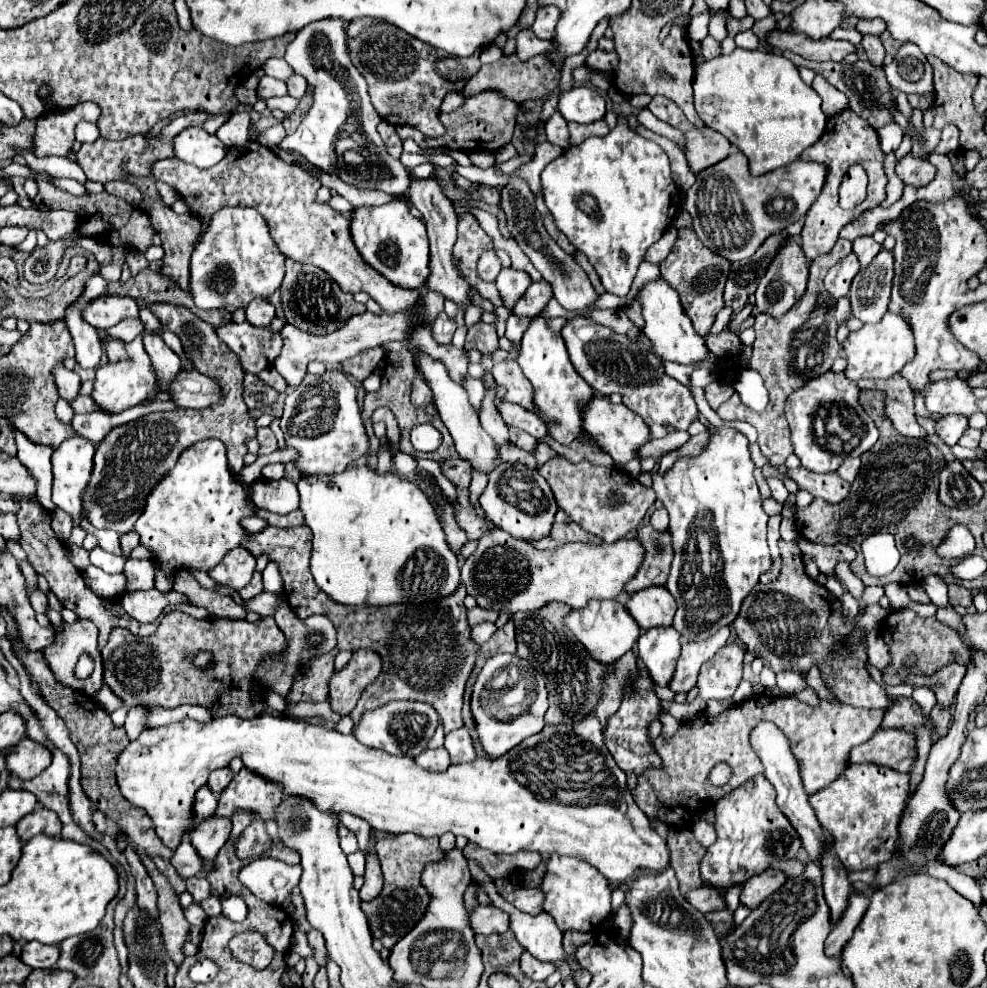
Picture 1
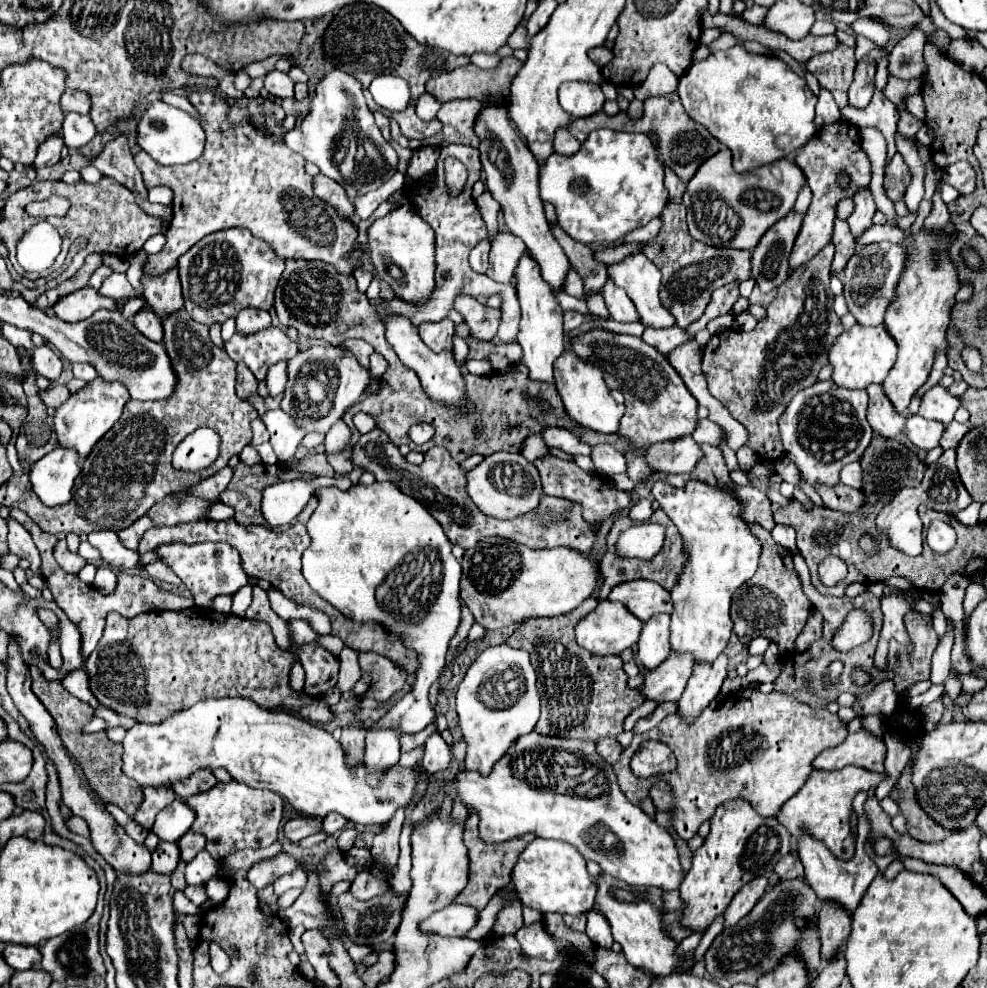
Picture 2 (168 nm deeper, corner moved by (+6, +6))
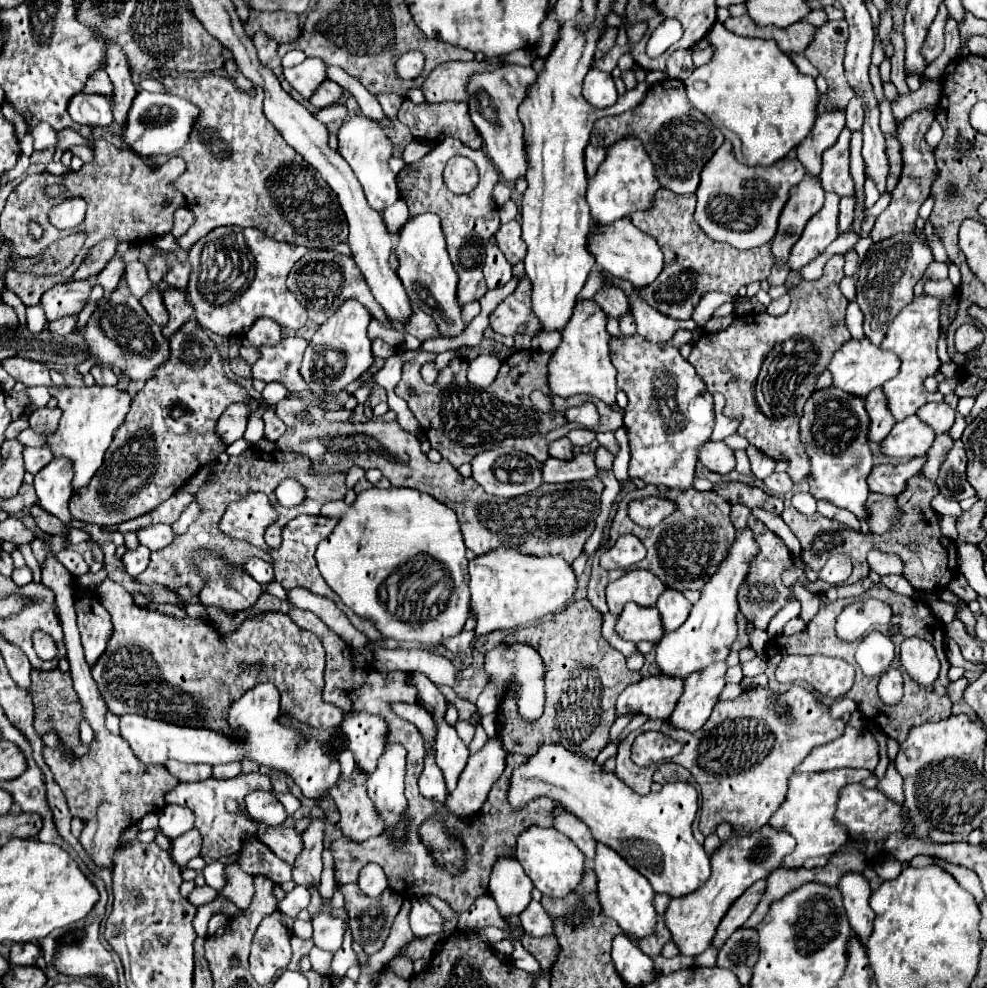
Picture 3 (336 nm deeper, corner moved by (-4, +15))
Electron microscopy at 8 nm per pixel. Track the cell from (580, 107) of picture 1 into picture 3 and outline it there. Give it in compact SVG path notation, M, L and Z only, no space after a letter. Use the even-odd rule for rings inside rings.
M592 69L584 79L582 95L596 109L614 105L616 103L616 87L614 87L612 75L602 73L600 69Z

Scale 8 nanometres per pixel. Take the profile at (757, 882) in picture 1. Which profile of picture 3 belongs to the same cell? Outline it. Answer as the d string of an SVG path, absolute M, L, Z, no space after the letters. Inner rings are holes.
M756 881L754 885L750 885L738 899L736 903L728 909L728 913L724 915L722 923L718 925L718 931L716 931L716 937L712 941L714 947L720 947L738 927L742 927L748 917L754 913L756 905L760 903L762 895L764 895L764 887L766 887L766 881Z

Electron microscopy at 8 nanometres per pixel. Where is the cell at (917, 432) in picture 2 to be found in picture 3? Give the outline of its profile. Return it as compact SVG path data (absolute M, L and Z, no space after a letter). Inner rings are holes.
M918 415L896 423L892 433L882 441L882 453L888 457L918 457L924 455L934 443L934 429L922 425Z

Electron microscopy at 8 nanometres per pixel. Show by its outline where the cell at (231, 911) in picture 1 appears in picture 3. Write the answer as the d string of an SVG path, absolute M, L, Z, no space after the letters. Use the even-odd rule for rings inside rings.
M210 861L204 867L204 879L210 887L220 891L226 885L226 865L222 861Z

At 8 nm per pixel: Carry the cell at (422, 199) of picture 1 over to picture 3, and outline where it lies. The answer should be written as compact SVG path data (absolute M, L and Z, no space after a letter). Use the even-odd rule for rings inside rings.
M520 279L518 287L490 313L490 327L504 337L514 337L516 333L536 335L540 331L538 319L530 305L528 279Z

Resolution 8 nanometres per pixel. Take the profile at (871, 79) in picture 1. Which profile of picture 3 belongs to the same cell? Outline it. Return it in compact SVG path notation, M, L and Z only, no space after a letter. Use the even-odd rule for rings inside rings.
M844 19L828 21L828 25L818 29L812 45L804 51L808 61L826 77L828 109L830 107L846 109L848 101L854 95L854 91L850 91L850 85L844 75L844 65L842 65L846 41L848 41L848 23Z

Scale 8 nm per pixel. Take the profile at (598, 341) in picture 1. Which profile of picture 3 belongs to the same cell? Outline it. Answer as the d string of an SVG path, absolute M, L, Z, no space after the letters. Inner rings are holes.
M642 335L610 337L610 357L614 361L614 367L618 369L618 387L628 395L628 405L624 409L624 429L630 445L630 477L638 477L644 483L652 485L662 483L674 489L690 489L698 461L698 447L710 439L714 427L712 395L708 393L706 385L702 385L698 373L672 343L654 345Z

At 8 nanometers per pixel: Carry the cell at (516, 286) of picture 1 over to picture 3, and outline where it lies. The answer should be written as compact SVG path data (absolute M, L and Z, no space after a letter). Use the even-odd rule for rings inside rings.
M516 219L506 223L506 225L500 225L500 229L496 233L498 247L510 265L516 265L526 255L526 243L522 241L520 235L522 235L522 229L520 229L520 223Z

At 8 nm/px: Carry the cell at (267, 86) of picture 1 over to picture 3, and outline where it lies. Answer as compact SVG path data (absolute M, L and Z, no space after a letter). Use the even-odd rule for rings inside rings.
M306 59L304 63L296 65L296 67L288 67L284 69L284 79L304 97L308 99L312 95L312 91L326 79L324 73L326 65L320 59Z

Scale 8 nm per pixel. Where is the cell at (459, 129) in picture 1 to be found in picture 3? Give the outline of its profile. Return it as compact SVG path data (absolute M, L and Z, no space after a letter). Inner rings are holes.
M404 99L400 111L398 111L398 121L404 123L406 127L410 127L412 135L416 139L426 139L426 141L440 141L446 137L454 137L460 139L462 143L466 143L472 149L480 149L482 147L482 137L478 137L478 131L474 129L474 123L470 121L468 115L468 105L464 101L460 103L422 103L416 105L410 99Z

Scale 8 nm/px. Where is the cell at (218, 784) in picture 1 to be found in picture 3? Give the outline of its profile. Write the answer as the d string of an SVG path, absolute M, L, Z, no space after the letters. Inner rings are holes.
M168 761L166 767L170 773L174 773L174 777L178 777L178 781L204 781L212 777L210 765L186 765L178 761Z

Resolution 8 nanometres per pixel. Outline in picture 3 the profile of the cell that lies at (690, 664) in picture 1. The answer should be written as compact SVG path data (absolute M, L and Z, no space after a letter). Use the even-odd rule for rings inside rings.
M648 675L642 681L630 685L618 697L616 709L618 715L624 713L644 713L650 719L666 719L674 711L678 697L682 697L682 681L674 681L674 677Z

